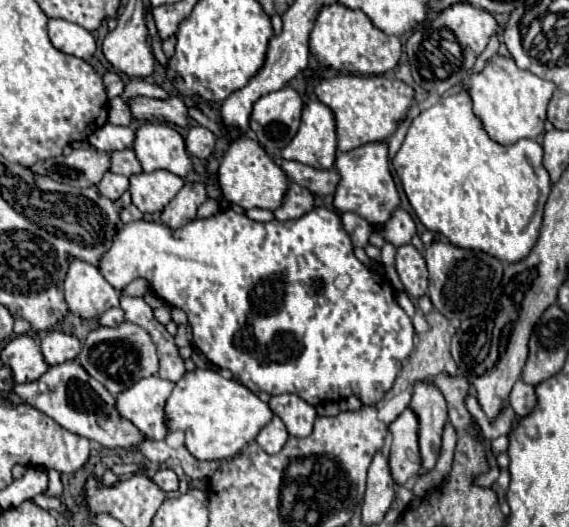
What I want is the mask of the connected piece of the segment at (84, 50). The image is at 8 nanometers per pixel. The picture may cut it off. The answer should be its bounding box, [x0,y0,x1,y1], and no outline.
[47,19,97,61]

